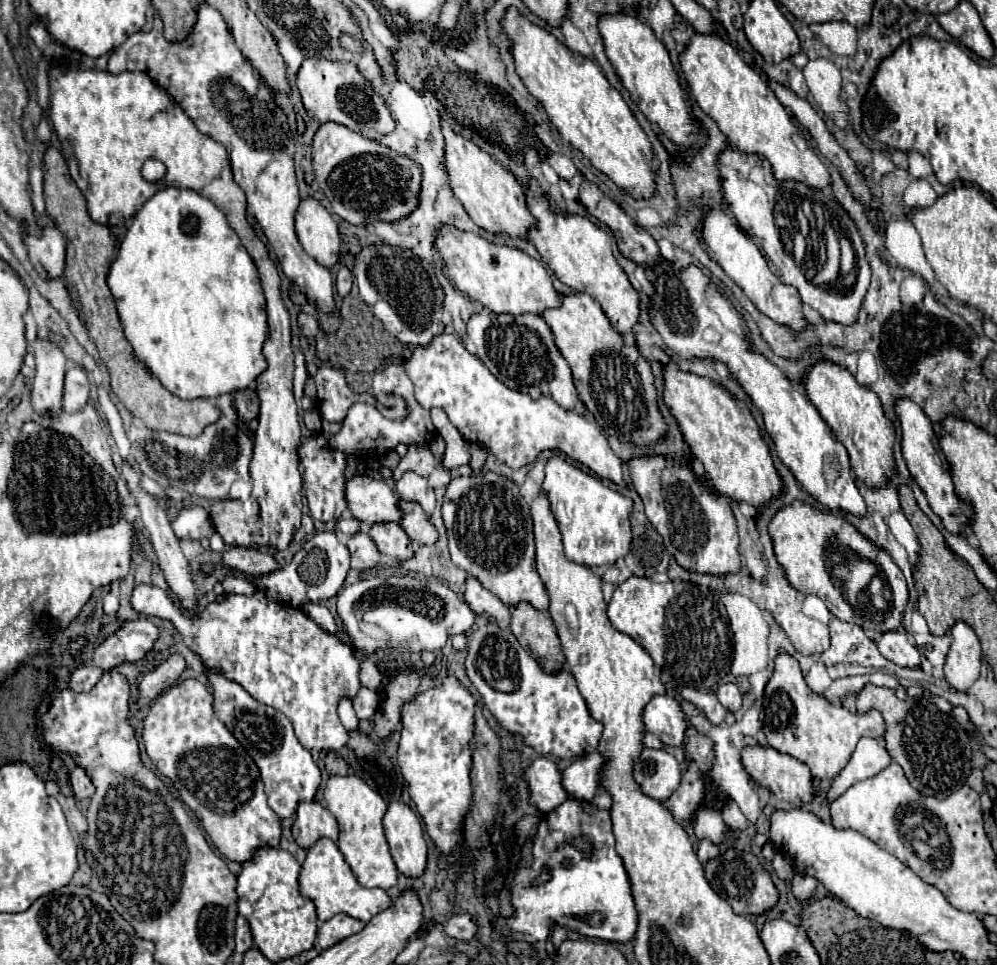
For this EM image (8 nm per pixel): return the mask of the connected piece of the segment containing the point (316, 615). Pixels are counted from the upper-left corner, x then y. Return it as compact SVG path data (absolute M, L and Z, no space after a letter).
M308 603L306 607L304 607L304 613L306 615L310 615L324 631L328 631L328 633L336 633L336 623L334 623L334 617L330 615L330 611L326 609L326 607L322 607L322 605L314 605L314 603Z

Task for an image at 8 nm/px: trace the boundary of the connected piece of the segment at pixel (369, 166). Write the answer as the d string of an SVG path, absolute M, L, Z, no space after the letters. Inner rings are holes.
M322 123L312 143L312 163L318 185L328 197L336 215L354 225L372 221L398 221L418 207L420 167L396 151L342 127Z

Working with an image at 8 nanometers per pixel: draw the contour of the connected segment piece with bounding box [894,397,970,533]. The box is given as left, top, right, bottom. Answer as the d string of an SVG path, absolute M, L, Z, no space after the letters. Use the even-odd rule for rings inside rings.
M898 397L894 401L894 411L898 415L900 429L902 429L902 455L906 459L906 465L908 465L912 479L924 491L932 511L942 517L944 527L950 533L960 533L960 525L968 525L968 521L970 521L970 507L966 507L966 503L962 503L954 495L954 483L950 479L950 467L948 467L940 447L938 447L938 439L936 439L932 421L926 417L926 413L914 401L910 401L906 397Z

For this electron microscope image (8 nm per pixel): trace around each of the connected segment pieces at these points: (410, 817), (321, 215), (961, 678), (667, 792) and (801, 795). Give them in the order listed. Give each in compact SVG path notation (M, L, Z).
M392 801L382 819L390 853L402 875L420 877L426 869L428 847L416 813L402 801Z
M302 199L296 211L296 233L304 251L322 267L332 269L340 257L340 233L332 215L316 201Z
M956 621L950 627L950 637L952 645L944 663L946 681L958 691L968 691L968 687L980 677L980 641L974 629L964 621Z
M644 747L634 763L634 781L656 801L666 801L678 789L680 775L678 761L664 749Z
M756 745L756 747L746 747L742 751L742 763L744 763L746 771L750 773L750 777L756 783L768 787L780 801L786 801L794 807L802 807L816 797L816 787L814 787L814 779L810 775L810 769L802 761L796 761L790 755L778 753L772 747Z

